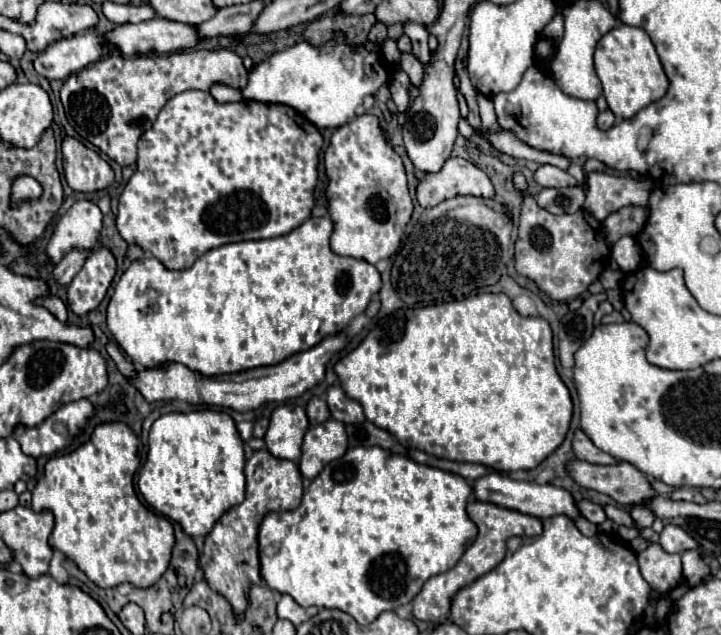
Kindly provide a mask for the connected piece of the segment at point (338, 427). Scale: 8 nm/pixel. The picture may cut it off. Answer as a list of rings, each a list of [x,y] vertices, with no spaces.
[[[329,419],[321,425],[315,425],[305,433],[299,471],[305,479],[313,479],[327,463],[339,459],[339,455],[343,455],[345,451],[347,435],[343,423]]]

